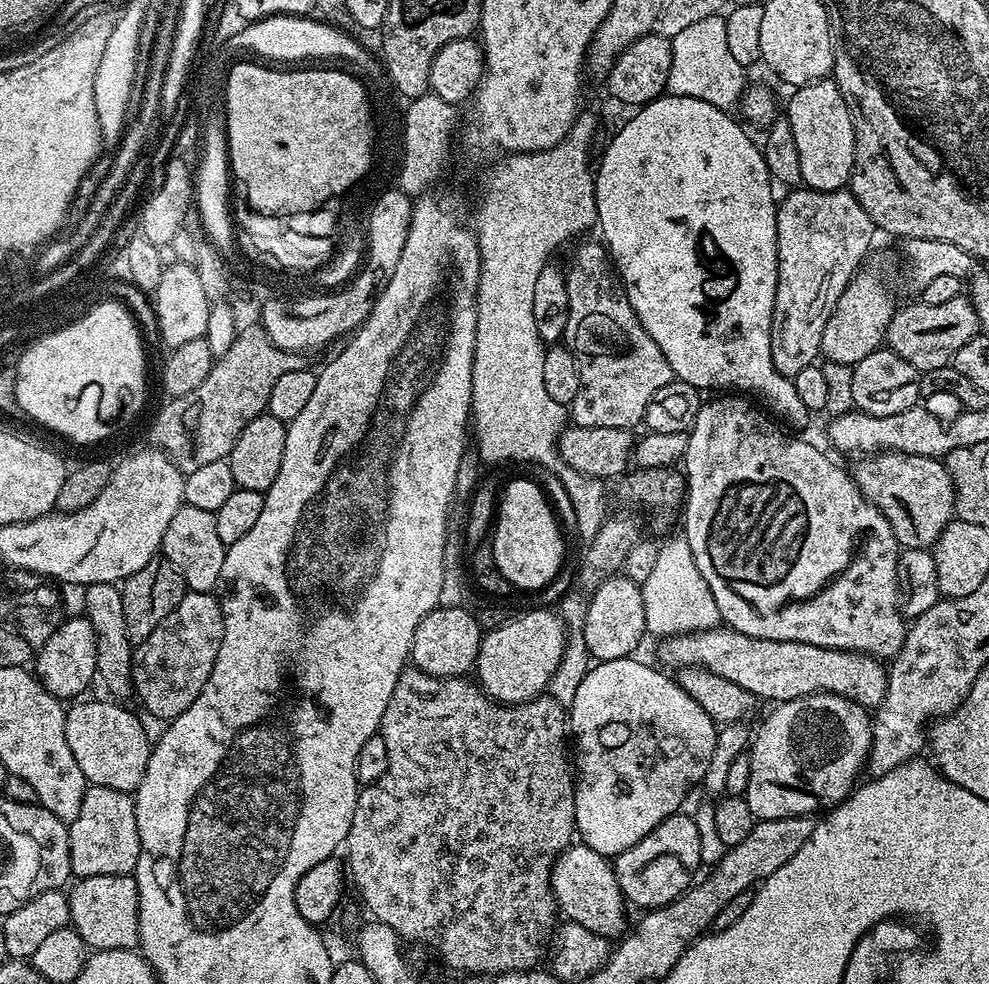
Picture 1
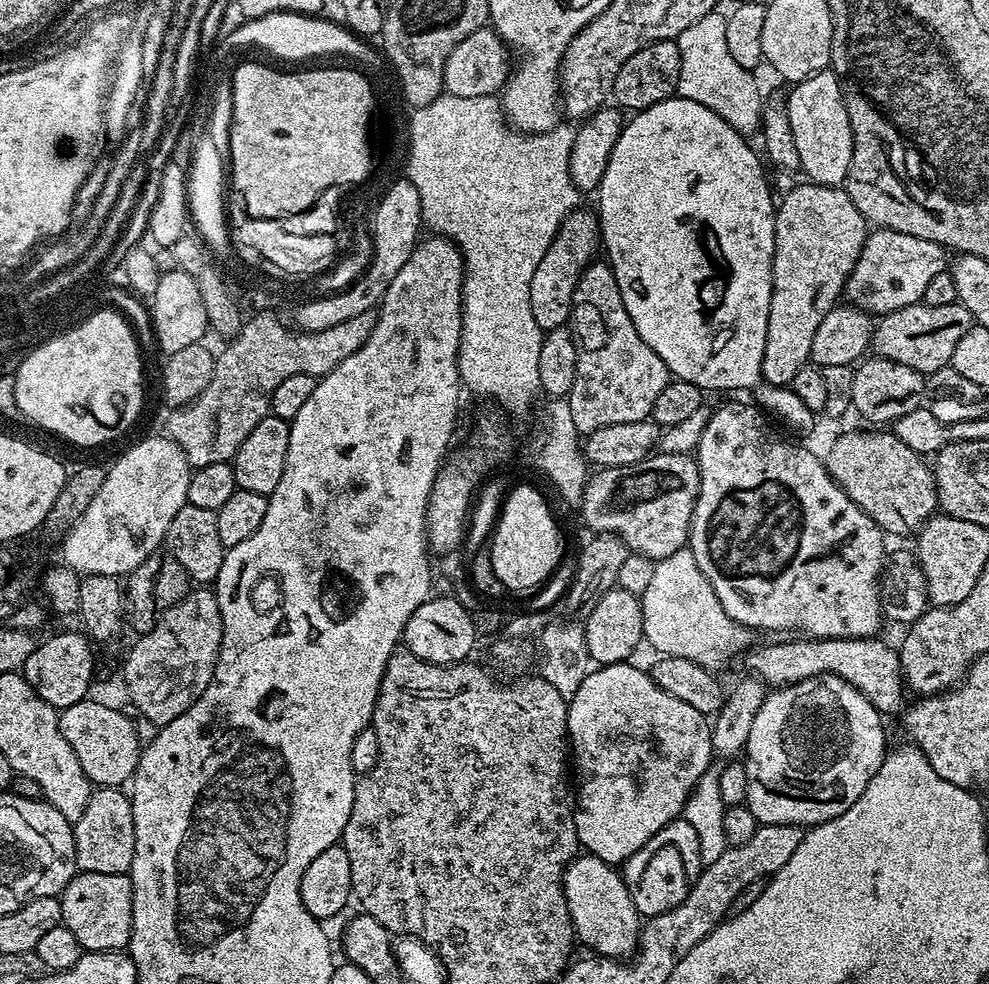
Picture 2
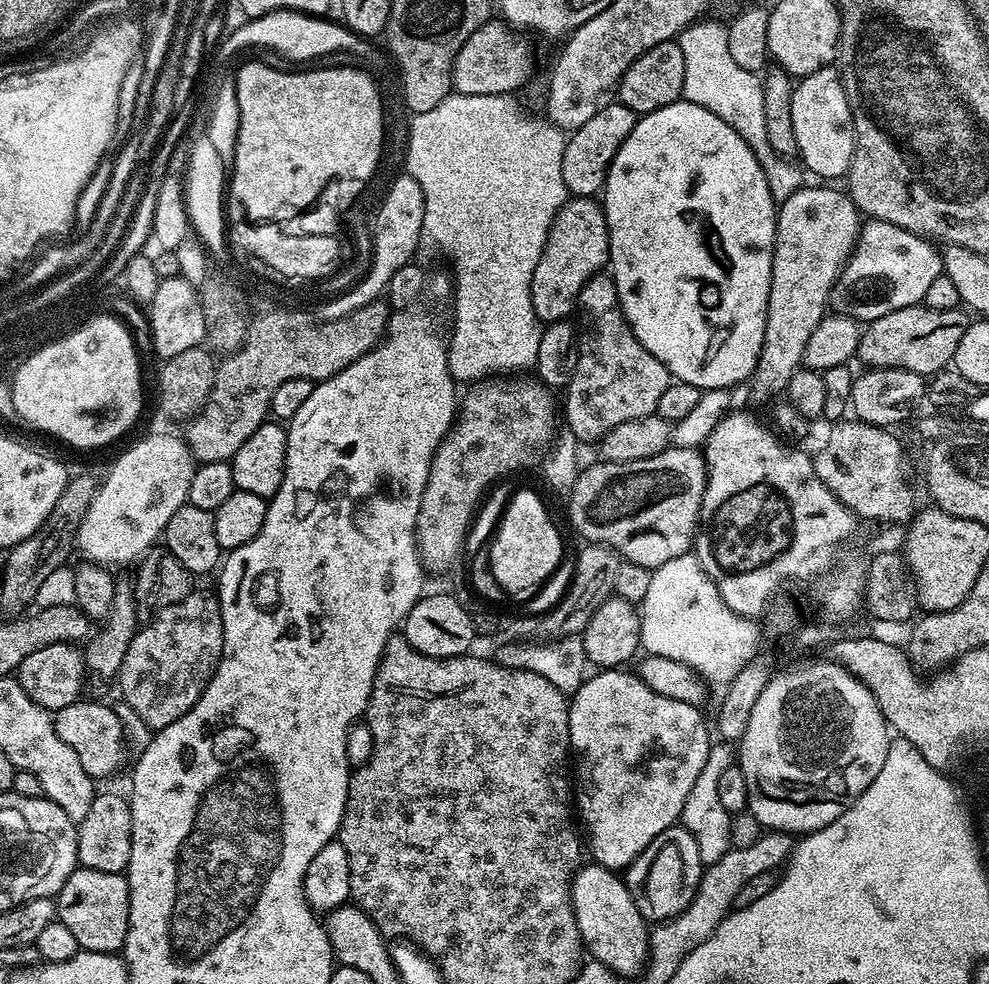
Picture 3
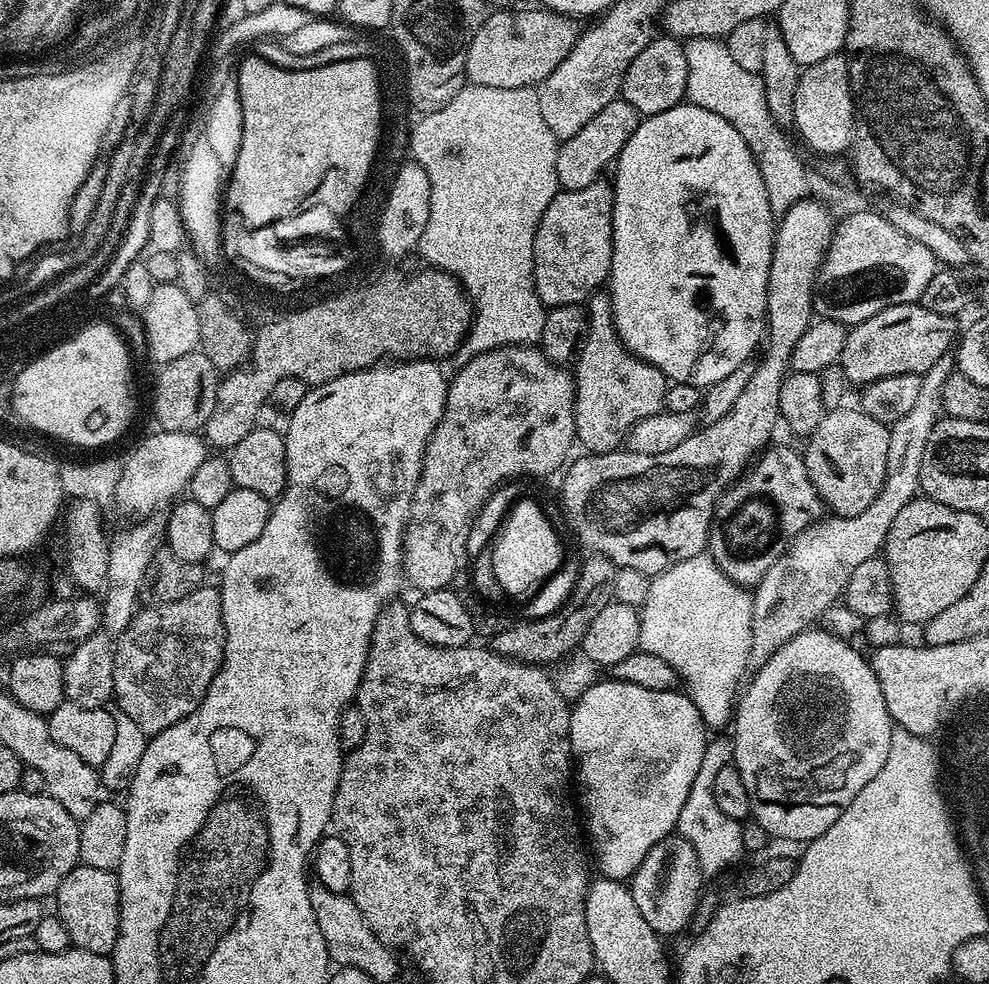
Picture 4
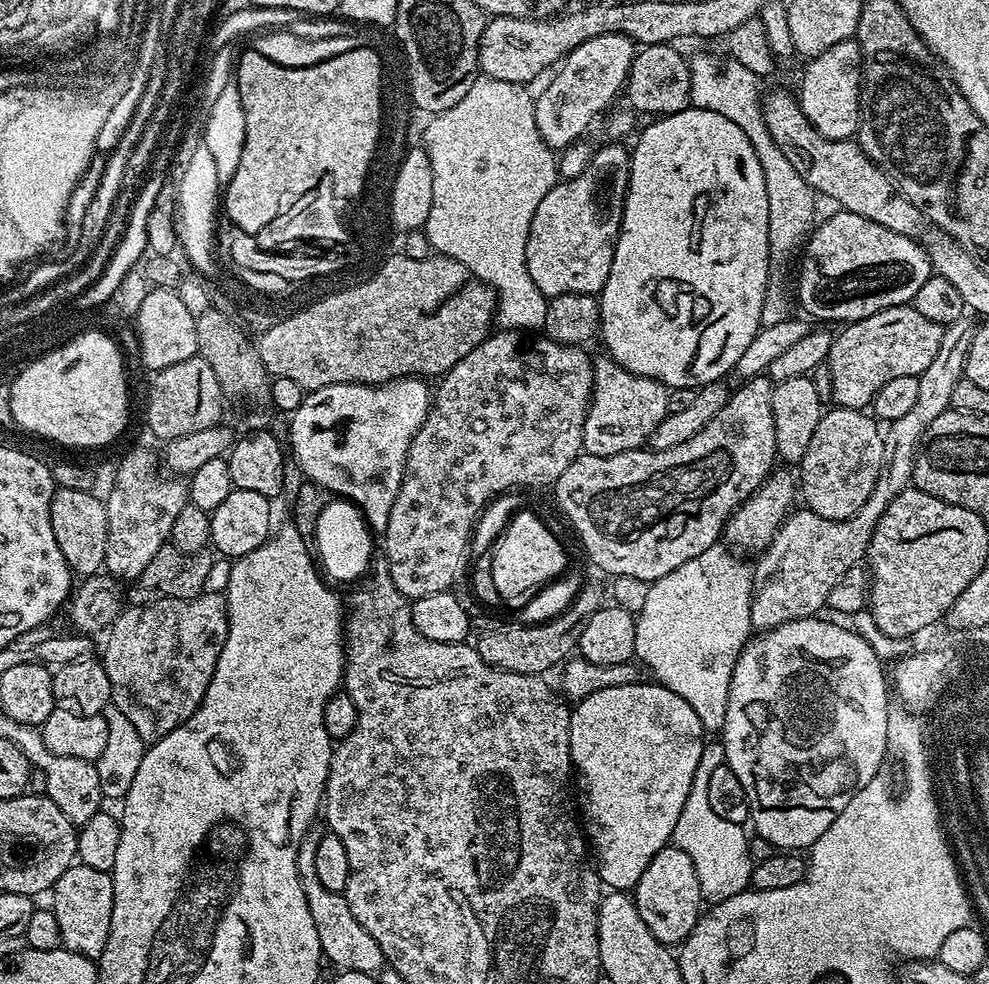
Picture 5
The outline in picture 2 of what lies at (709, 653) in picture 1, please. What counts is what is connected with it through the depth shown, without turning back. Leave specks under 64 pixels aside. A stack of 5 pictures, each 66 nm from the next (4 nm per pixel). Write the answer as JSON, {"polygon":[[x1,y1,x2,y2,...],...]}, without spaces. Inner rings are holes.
{"polygon":[[792,638,785,644,764,644,761,648,753,647,747,653,748,668,753,677,764,681,768,686,783,686,786,684,803,684,815,681,822,676,837,676,850,686,854,686,882,714,896,712,904,700,906,685,900,671,900,654,895,647,883,644,880,638,865,638,863,640,822,640,819,638]]}

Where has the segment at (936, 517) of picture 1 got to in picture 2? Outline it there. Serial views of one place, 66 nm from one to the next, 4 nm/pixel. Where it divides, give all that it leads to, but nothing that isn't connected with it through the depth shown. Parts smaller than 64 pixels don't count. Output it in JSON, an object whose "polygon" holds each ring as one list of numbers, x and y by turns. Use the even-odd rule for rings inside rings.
{"polygon":[[874,431,840,435,824,456,825,468,847,496,864,513,874,517,885,533,913,535,937,511,935,471,893,431]]}

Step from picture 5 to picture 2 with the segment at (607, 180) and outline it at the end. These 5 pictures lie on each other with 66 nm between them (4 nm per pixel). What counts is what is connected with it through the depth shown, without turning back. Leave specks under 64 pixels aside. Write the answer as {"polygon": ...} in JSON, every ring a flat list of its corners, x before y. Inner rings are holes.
{"polygon":[[577,210,565,218,555,238,550,242,546,254,542,254,542,262,538,262,534,278,530,278,530,310,534,310,534,322,538,322,544,332,563,328,571,321,574,290,582,273,597,259,596,251,599,253,602,248,597,213,584,211]]}

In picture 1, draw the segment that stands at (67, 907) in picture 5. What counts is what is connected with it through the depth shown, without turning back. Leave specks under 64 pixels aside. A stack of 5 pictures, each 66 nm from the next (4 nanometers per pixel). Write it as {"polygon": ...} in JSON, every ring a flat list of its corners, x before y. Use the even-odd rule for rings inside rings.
{"polygon":[[135,875,127,876,82,876,67,889,70,906,70,924,92,950,135,949,140,942,138,934,138,886]]}

